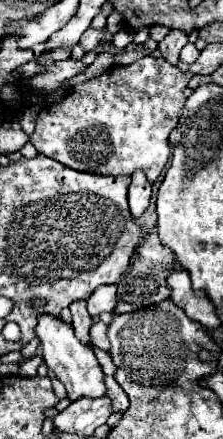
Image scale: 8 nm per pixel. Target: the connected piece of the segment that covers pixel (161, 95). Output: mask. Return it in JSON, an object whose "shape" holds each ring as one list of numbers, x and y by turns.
{"shape":[[151,55,131,63,131,65,113,65,103,75,75,85,59,105,45,107,35,121,35,133,31,143,35,149,63,165,99,173,99,175,131,175,135,169,143,169,149,181,157,181,163,167,169,161,169,133,175,129,185,99,193,93,187,83,193,77,191,71,181,71,179,67,167,63,163,57,155,59]]}

